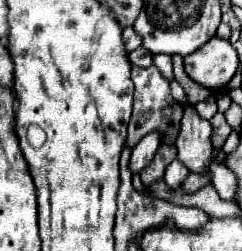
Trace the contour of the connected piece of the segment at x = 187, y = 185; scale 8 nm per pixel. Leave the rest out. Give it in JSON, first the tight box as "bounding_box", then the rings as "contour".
{"bounding_box":[183,172,211,194],"contour":[[[207,172],[207,174],[189,174],[187,178],[185,178],[185,182],[183,182],[183,192],[185,194],[193,194],[193,192],[197,192],[199,188],[203,188],[203,186],[207,186],[207,184],[211,184],[211,172]]]}

